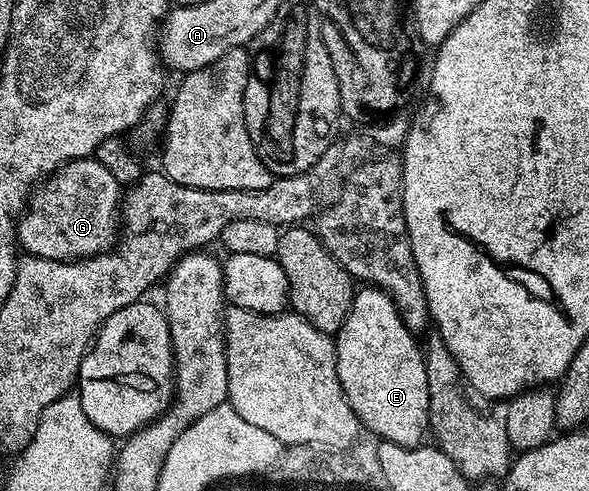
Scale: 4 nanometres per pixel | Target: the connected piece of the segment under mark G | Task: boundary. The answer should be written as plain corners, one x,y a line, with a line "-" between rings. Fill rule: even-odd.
85,158
61,164
29,195
16,226
19,247
27,255
51,260
99,256
111,245
112,235
113,240
117,235
121,204
122,185
102,162

